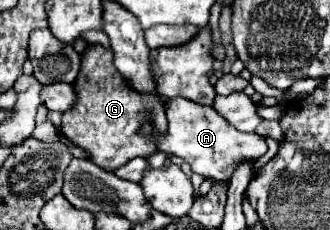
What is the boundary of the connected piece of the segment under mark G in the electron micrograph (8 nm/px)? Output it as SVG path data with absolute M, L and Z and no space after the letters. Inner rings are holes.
M87 44L73 88L77 90L77 100L71 110L63 112L61 130L73 144L89 152L91 160L97 166L113 172L115 168L127 164L137 156L145 158L155 152L155 138L139 136L137 128L143 124L143 120L139 118L147 118L147 112L151 112L155 126L159 130L167 130L167 118L161 98L155 94L141 94L133 90L127 80L115 70L111 48L105 48L101 44Z

